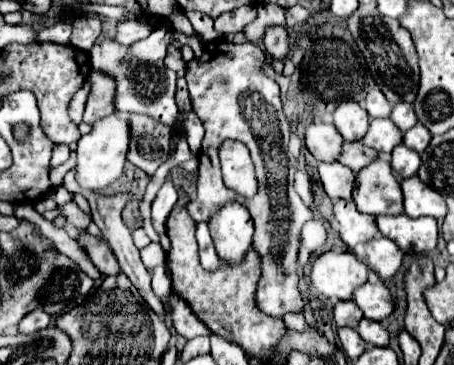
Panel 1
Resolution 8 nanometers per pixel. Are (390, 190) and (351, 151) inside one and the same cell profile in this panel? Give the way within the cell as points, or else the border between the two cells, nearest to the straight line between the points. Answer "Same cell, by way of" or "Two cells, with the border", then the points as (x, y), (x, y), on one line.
Two cells, with the border (355, 173), (358, 173), (360, 170), (362, 170), (364, 166), (371, 164), (372, 160), (375, 160), (379, 155)

